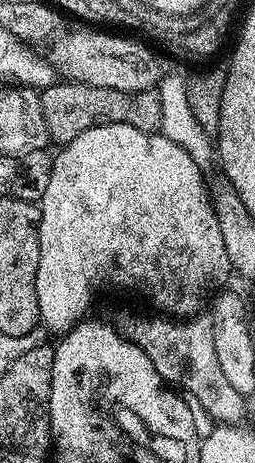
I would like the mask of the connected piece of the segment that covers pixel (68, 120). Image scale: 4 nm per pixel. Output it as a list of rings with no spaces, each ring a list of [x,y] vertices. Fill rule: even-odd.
[[[67,81],[44,88],[39,93],[39,98],[41,111],[45,115],[45,127],[51,141],[59,147],[67,145],[77,139],[77,135],[98,125],[125,123],[146,133],[157,133],[161,127],[161,99],[158,92],[149,89],[130,93],[117,91],[113,87],[93,87],[84,81]]]

